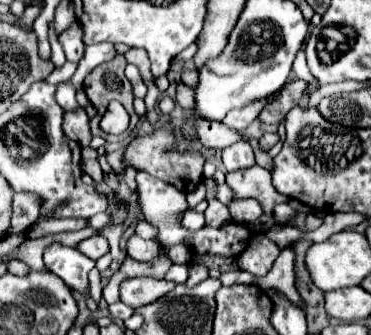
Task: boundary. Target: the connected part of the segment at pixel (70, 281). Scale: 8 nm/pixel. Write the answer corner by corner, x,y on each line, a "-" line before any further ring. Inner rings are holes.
51,244
43,252
43,262
47,270
57,274
67,286
85,292
89,288
87,274
95,266
91,258
81,254
77,248
67,248
61,244

